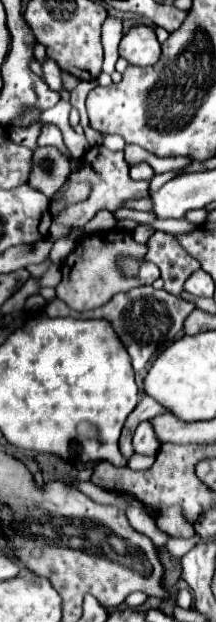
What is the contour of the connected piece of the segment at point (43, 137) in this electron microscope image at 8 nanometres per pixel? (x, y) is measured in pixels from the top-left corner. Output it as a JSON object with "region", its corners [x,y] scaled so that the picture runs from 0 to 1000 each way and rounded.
{"region":[[[199,201],[190,204],[190,214],[181,214],[181,220],[171,220],[171,227],[181,227],[181,233],[273,233],[273,240],[292,243],[292,246],[310,246],[310,236],[301,236],[301,230],[292,230],[292,220],[282,220],[282,211],[255,204],[255,201]]]}

